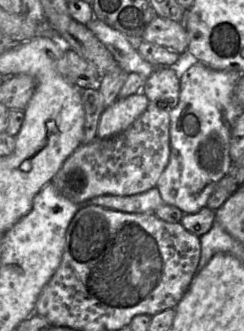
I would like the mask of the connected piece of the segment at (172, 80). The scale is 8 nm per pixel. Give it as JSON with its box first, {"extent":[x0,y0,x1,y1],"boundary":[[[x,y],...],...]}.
{"extent":[141,67,180,110],"boundary":[[[158,67],[146,78],[141,92],[159,108],[172,110],[179,101],[179,77],[180,73],[173,67]]]}

